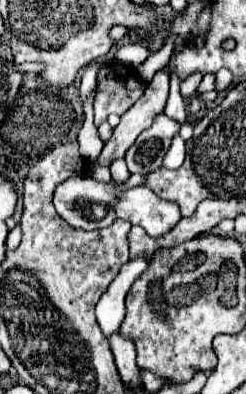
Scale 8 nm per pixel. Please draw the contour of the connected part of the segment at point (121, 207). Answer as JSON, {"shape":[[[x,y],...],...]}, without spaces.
{"shape":[[[131,188],[121,192],[115,212],[117,218],[141,226],[151,238],[161,238],[181,220],[181,210],[175,202],[157,198],[157,194],[147,188]]]}

